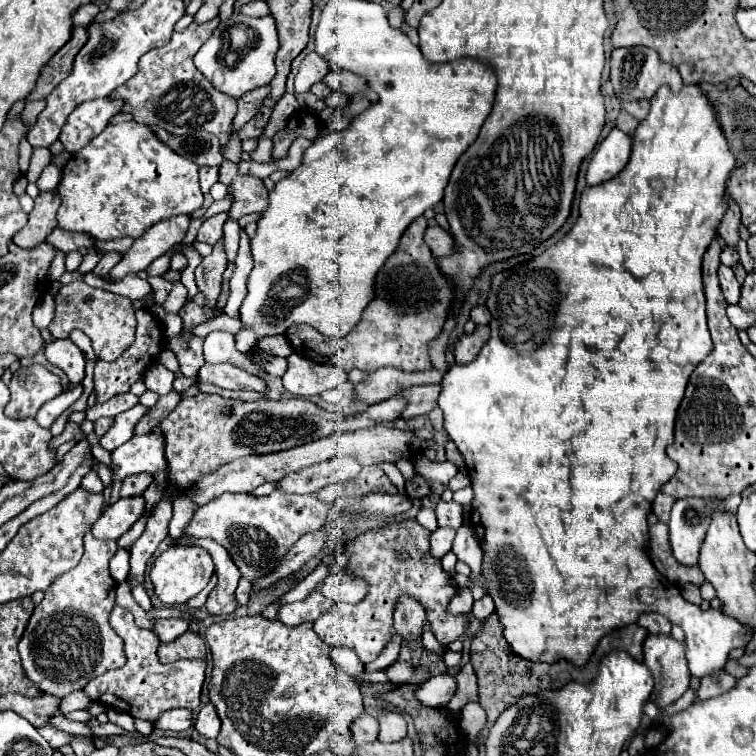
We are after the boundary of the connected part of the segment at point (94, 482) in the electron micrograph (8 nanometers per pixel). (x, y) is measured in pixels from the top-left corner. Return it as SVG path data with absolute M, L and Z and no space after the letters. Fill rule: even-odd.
M90 470L90 472L84 476L84 480L82 480L80 488L88 490L88 492L92 492L92 494L98 494L98 492L102 492L104 484L102 484L102 480L98 478L98 474L96 474L94 470Z

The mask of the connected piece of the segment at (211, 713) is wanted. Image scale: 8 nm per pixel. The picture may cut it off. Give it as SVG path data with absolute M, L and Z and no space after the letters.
M206 704L206 706L198 712L194 728L196 728L202 736L206 736L206 738L216 738L216 736L218 736L218 732L220 732L220 718L218 718L216 708L214 708L212 704Z

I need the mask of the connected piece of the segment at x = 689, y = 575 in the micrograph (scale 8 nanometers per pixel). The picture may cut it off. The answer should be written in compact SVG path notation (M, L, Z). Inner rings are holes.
M662 522L650 526L650 556L652 556L654 566L660 570L660 574L664 574L666 578L674 578L670 582L674 582L674 584L690 582L694 586L702 586L704 576L700 574L700 568L684 566L672 556L668 526Z

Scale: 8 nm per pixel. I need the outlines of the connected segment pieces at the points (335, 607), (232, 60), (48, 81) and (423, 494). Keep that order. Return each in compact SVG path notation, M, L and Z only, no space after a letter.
M404 520L382 528L370 528L350 538L346 542L348 564L344 574L364 580L368 592L358 604L332 604L322 616L322 622L314 622L314 632L330 646L346 646L354 650L364 664L372 662L394 636L392 614L398 598L410 596L424 606L430 628L440 644L448 646L460 638L468 630L468 618L466 614L454 616L448 612L450 600L458 594L458 584L454 576L444 572L440 560L430 554L430 534L432 532L416 520Z
M232 14L228 20L222 20L208 42L200 46L194 54L194 66L216 86L218 92L240 100L246 92L270 84L276 74L274 58L280 48L276 20L272 14L262 18L250 18L244 14Z
M74 28L72 38L52 56L50 64L44 68L44 74L40 74L36 90L26 100L40 100L48 92L52 92L58 86L58 82L72 72L72 62L80 52L80 46L86 44L86 40L88 40L88 28Z
M416 474L410 482L406 482L406 494L410 494L412 498L428 498L430 496L430 488L428 484Z

